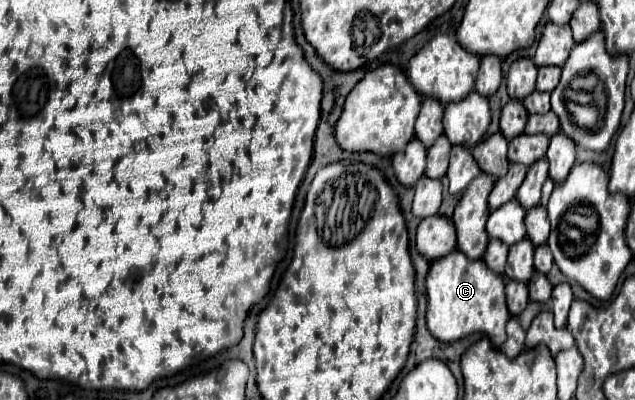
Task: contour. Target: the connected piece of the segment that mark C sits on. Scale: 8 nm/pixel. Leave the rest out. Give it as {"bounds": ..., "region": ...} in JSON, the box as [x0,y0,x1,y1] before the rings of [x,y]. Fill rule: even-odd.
{"bounds":[427,251,509,349],"region":[[[461,251],[449,253],[439,261],[431,263],[427,275],[427,329],[437,341],[451,343],[471,333],[483,333],[489,337],[495,349],[505,343],[505,325],[509,311],[503,293],[505,279],[495,275],[483,259],[467,259]]]}

